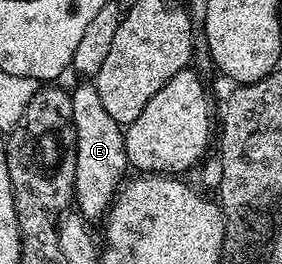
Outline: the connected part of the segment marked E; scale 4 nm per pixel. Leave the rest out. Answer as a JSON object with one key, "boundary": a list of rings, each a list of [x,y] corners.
{"boundary":[[[82,80],[79,83],[78,87],[70,90],[72,124],[76,124],[76,180],[72,202],[87,220],[102,220],[114,202],[118,187],[127,177],[126,135],[124,127],[108,116],[93,81]]]}

